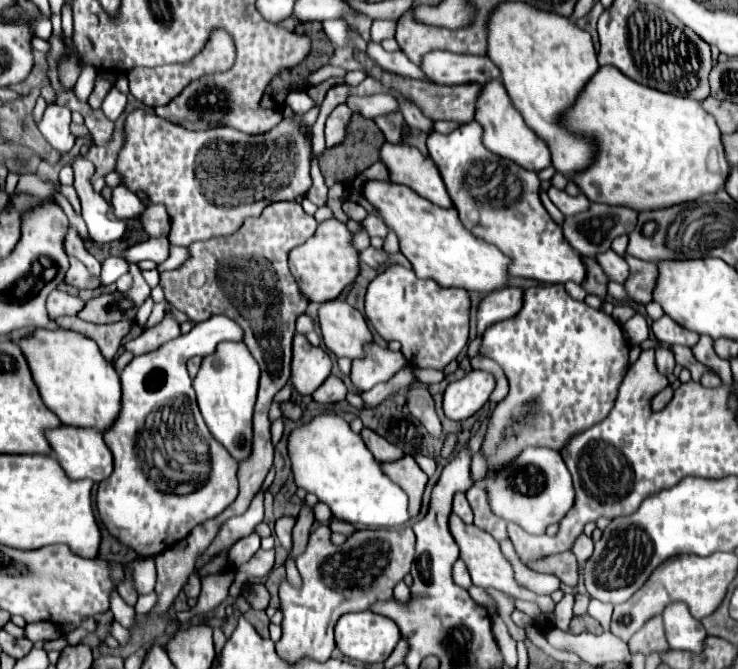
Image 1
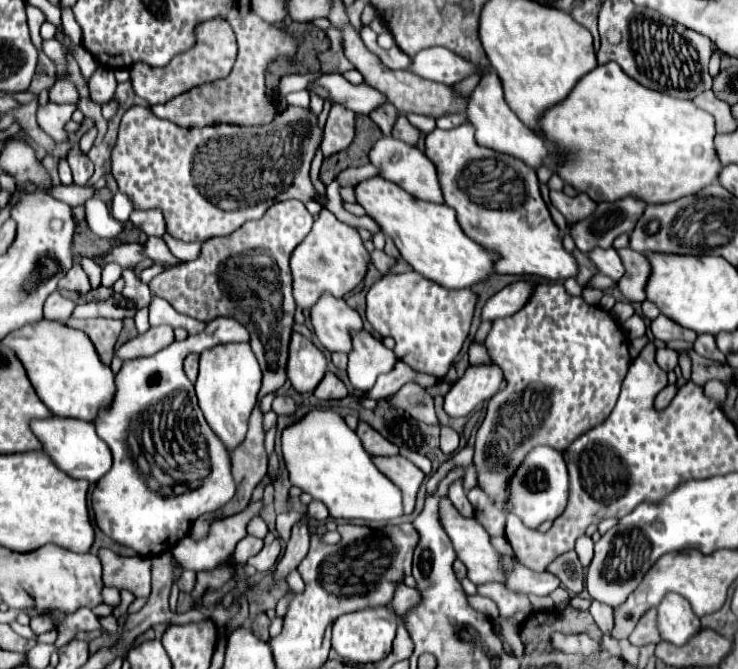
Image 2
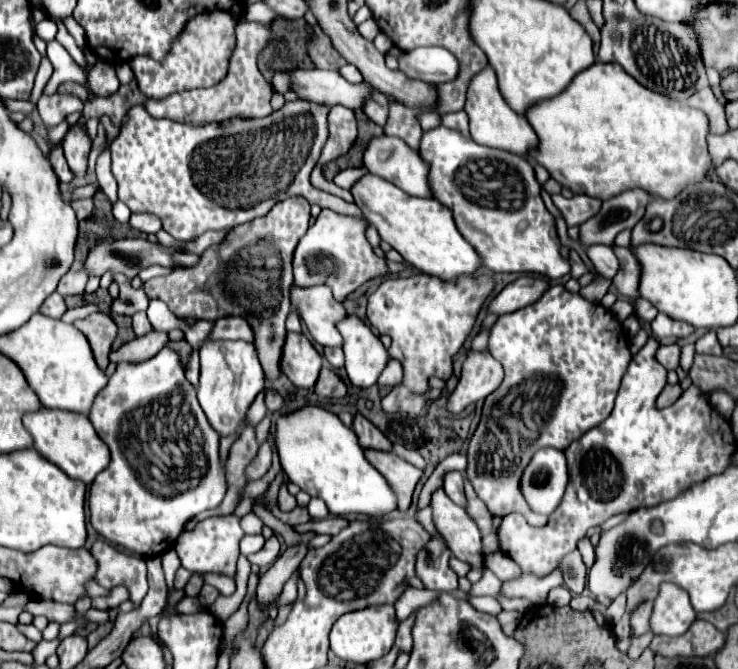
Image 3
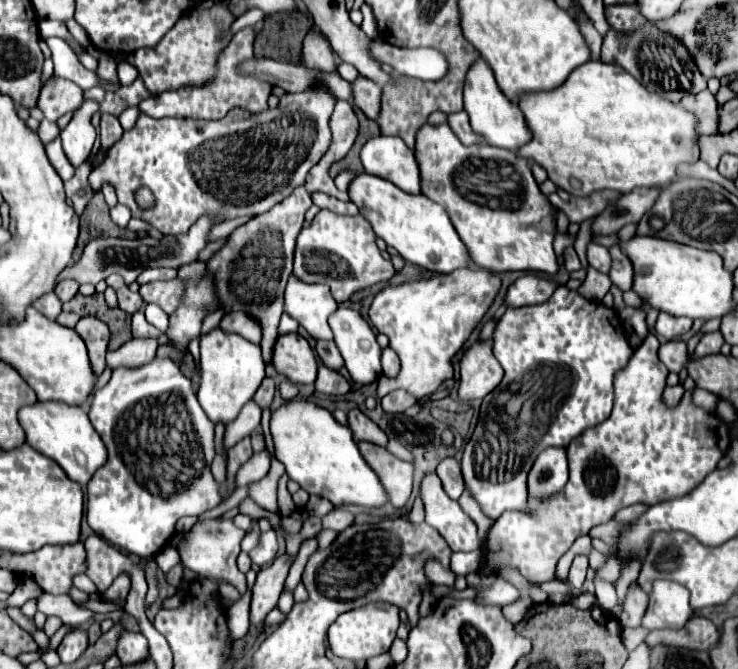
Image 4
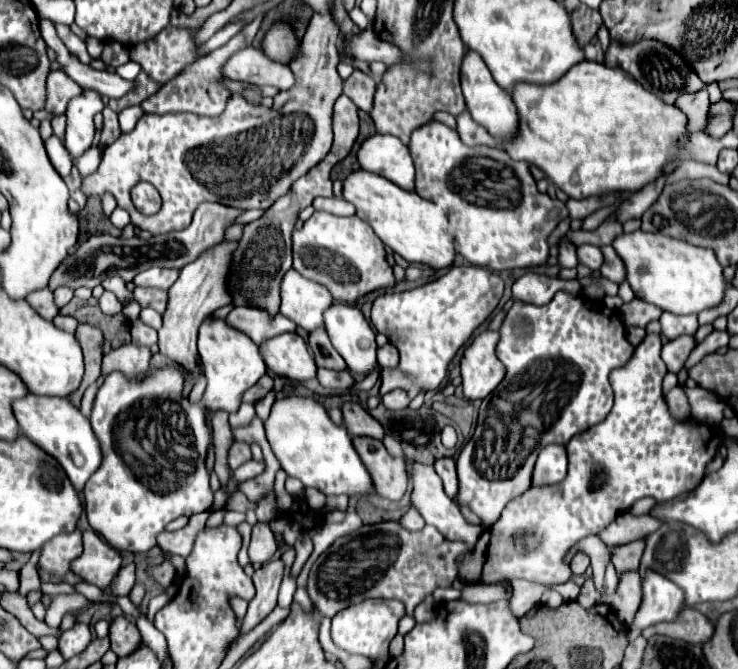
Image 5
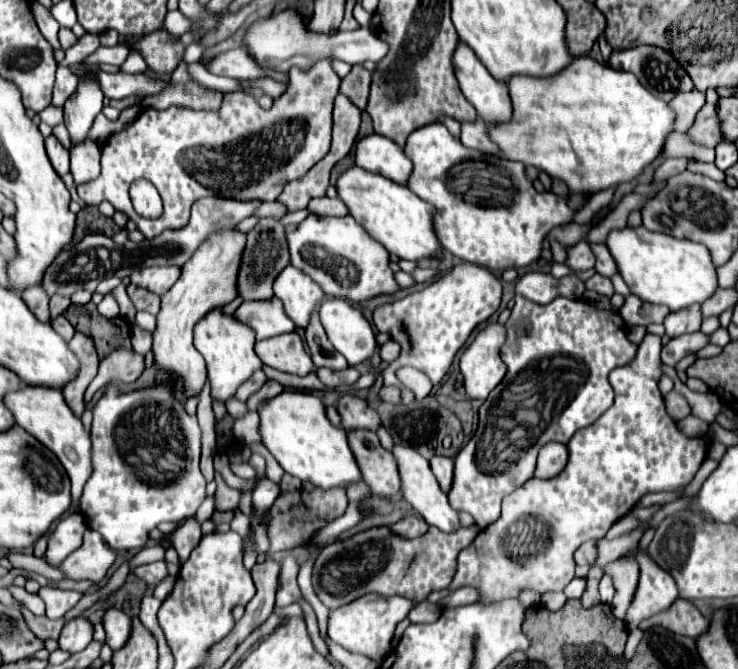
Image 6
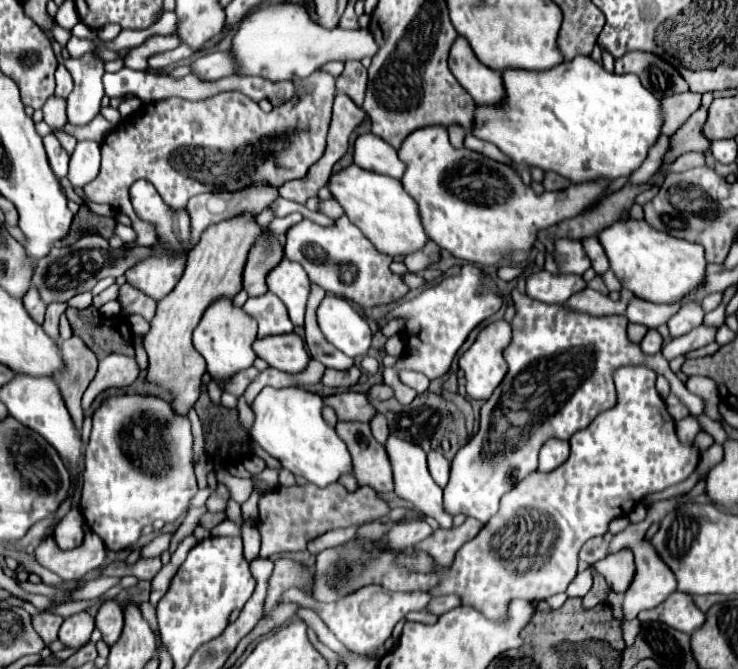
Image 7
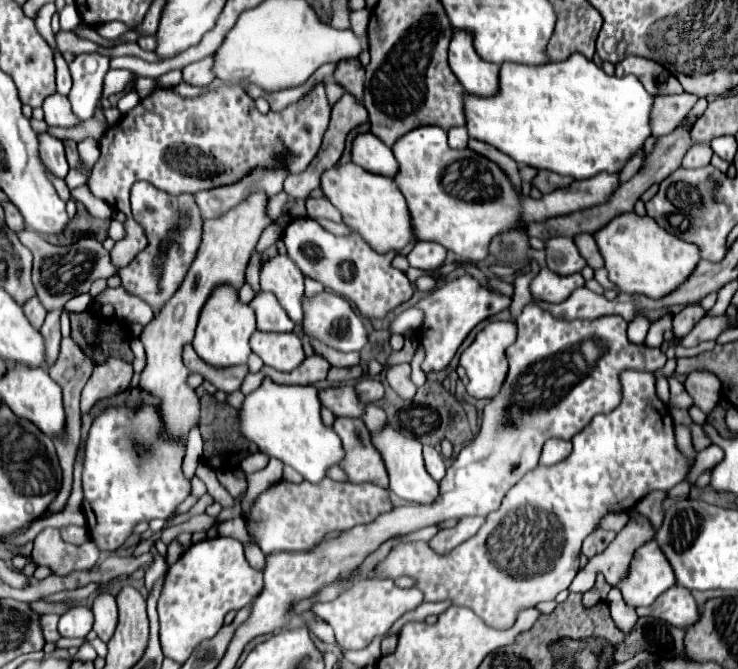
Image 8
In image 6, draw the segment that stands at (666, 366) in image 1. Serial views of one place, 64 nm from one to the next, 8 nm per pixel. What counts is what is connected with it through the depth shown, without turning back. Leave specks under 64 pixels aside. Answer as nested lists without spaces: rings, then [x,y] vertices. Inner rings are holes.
[[[698,332],[692,334],[682,334],[678,338],[672,338],[664,348],[662,348],[662,362],[668,366],[674,366],[680,358],[694,354],[696,350],[704,348],[710,342],[710,336]]]

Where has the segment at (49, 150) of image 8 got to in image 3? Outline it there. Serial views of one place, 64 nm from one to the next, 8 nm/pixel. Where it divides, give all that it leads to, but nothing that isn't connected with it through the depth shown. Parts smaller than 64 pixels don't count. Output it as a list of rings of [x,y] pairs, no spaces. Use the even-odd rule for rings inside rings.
[[[54,146],[48,156],[50,156],[50,164],[52,164],[54,172],[58,174],[60,182],[70,182],[74,178],[74,172],[70,170],[70,166],[68,166],[64,154],[62,154],[62,148],[60,146]]]

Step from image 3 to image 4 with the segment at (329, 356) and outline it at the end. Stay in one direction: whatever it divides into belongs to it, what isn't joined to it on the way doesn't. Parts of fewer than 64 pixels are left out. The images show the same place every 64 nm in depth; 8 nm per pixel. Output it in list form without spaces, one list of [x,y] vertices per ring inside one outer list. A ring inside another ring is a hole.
[[[316,340],[316,354],[322,360],[322,364],[328,366],[330,370],[344,368],[344,360],[332,340]]]

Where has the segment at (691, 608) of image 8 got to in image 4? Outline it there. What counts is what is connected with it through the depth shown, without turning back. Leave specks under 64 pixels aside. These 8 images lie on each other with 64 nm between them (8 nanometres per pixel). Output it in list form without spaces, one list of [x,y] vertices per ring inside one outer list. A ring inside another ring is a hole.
[[[692,616],[678,632],[676,630],[652,630],[646,636],[646,644],[678,644],[692,650],[710,650],[720,638],[718,628],[702,616]]]

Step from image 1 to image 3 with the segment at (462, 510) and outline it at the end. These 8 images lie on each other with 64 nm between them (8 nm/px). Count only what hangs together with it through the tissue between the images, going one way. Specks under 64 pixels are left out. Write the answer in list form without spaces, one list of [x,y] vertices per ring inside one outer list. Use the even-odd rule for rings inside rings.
[[[446,472],[444,474],[444,484],[442,484],[444,492],[448,494],[450,500],[454,500],[456,504],[466,506],[466,498],[464,498],[464,474],[462,472]]]

